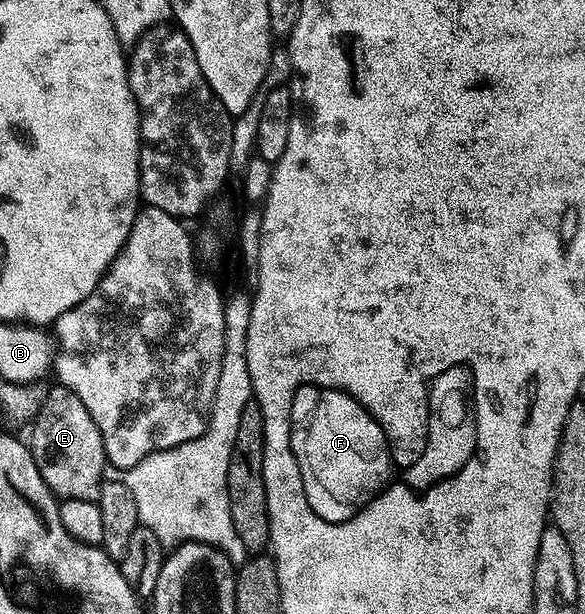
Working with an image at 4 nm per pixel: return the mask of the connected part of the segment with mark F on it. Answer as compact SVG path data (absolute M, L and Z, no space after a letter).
M331 385L300 386L292 401L292 427L290 428L290 444L294 456L303 459L298 464L298 472L302 472L302 480L307 487L310 508L318 512L336 510L335 521L348 522L355 514L360 513L371 498L372 490L372 462L387 463L390 458L388 437L382 428L372 418L372 413L358 400L345 394L343 389L333 388Z

